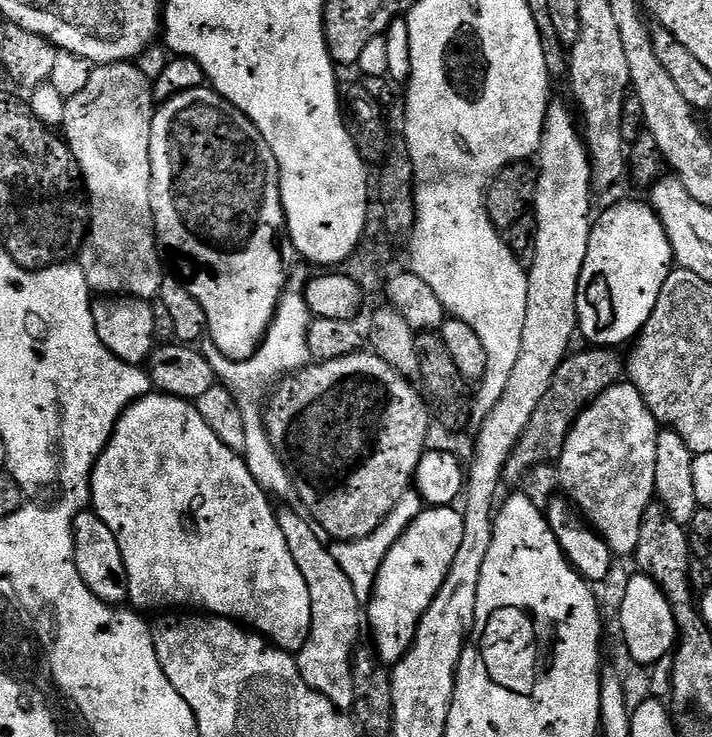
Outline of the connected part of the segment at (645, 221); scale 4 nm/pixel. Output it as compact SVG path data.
M624 200L621 204L612 204L604 213L595 217L590 242L586 250L586 262L578 282L576 299L576 323L579 335L588 339L589 345L597 348L619 349L619 344L627 345L635 341L644 324L650 318L658 302L658 294L672 273L674 257L670 238L662 226L651 203L640 200Z

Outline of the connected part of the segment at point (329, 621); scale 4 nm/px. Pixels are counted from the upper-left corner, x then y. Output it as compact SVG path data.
M281 511L279 513L282 534L286 534L286 546L290 546L290 554L294 554L294 562L298 562L300 578L306 589L306 612L307 615L308 612L312 615L312 621L309 624L307 621L306 624L306 635L303 637L299 653L296 656L296 665L300 667L300 673L306 686L310 686L315 692L325 696L335 708L348 710L351 709L354 702L352 658L361 643L362 603L354 592L352 582L346 576L345 571L334 560L329 545L322 539L321 533L299 511L296 512Z

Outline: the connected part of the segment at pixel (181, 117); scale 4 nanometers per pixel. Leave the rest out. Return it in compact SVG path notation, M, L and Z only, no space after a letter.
M211 87L186 90L174 98L163 101L155 109L150 130L150 170L152 171L150 194L152 195L152 217L156 223L156 246L160 250L163 263L171 269L177 280L184 283L186 290L194 294L198 306L206 310L207 339L218 346L218 350L222 350L226 358L249 360L260 349L264 335L268 333L268 328L276 316L276 307L280 304L280 297L284 295L284 290L290 283L288 264L284 261L284 244L286 248L289 238L288 220L284 216L282 194L280 193L280 171L266 138L262 138L262 134L254 126L254 122L250 122L246 114L242 114L231 102L222 98Z

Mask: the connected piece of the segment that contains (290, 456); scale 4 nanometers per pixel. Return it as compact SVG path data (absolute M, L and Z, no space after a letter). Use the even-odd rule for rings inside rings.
M361 350L333 360L312 362L309 363L307 368L302 368L299 372L281 379L275 385L271 395L267 397L264 409L264 424L267 426L268 437L274 446L274 450L280 456L280 461L287 466L288 473L292 475L294 496L295 499L300 499L301 506L299 505L299 507L307 513L311 523L325 537L330 536L328 538L333 541L362 539L372 534L378 526L381 526L394 506L398 505L398 500L413 487L420 459L423 458L430 444L428 443L428 431L434 428L432 413L428 410L428 401L422 395L421 389L413 381L407 380L398 370L394 370L394 366L386 366L386 362L382 362L382 358L378 358L370 350Z

